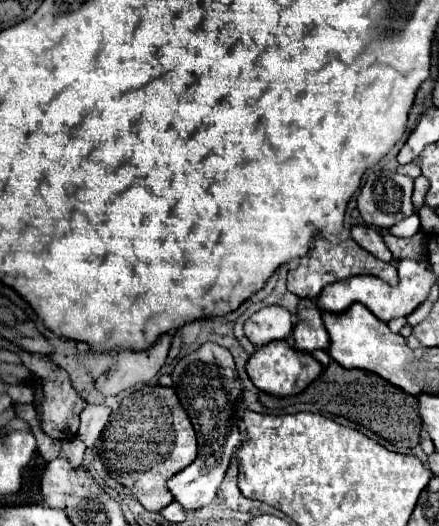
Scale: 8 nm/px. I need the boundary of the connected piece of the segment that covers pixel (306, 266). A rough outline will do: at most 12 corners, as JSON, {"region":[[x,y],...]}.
{"region":[[317,238],[287,288],[315,300],[325,286],[371,274],[391,286],[397,264],[353,240]]}

